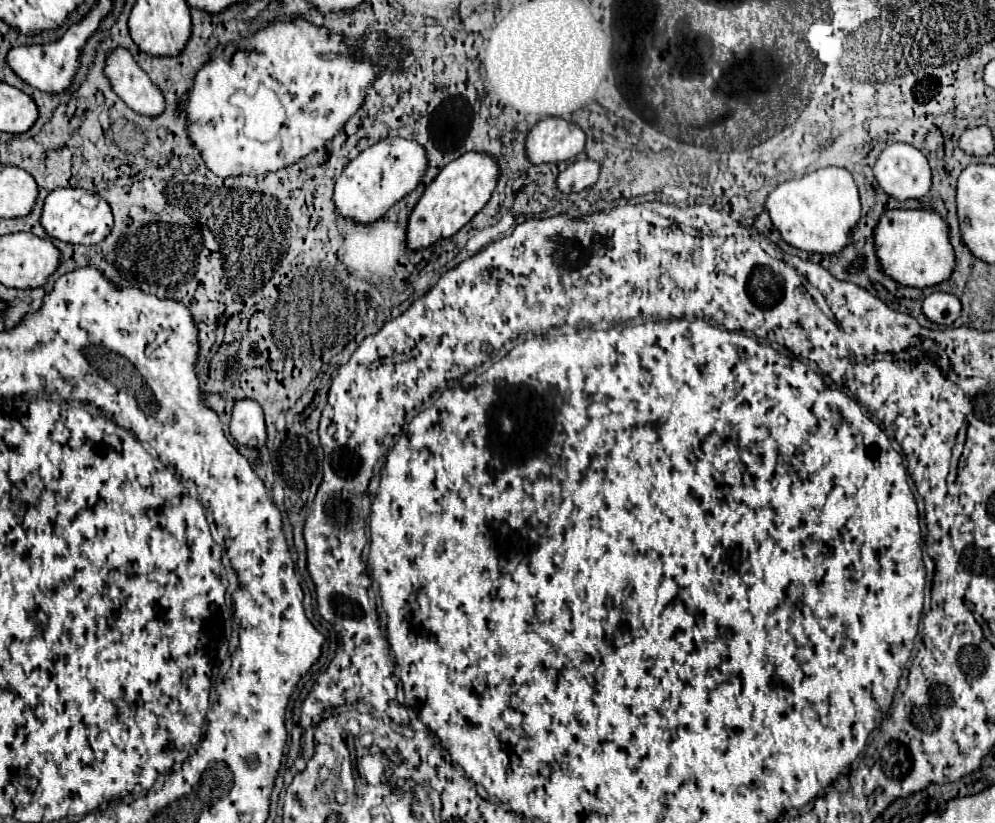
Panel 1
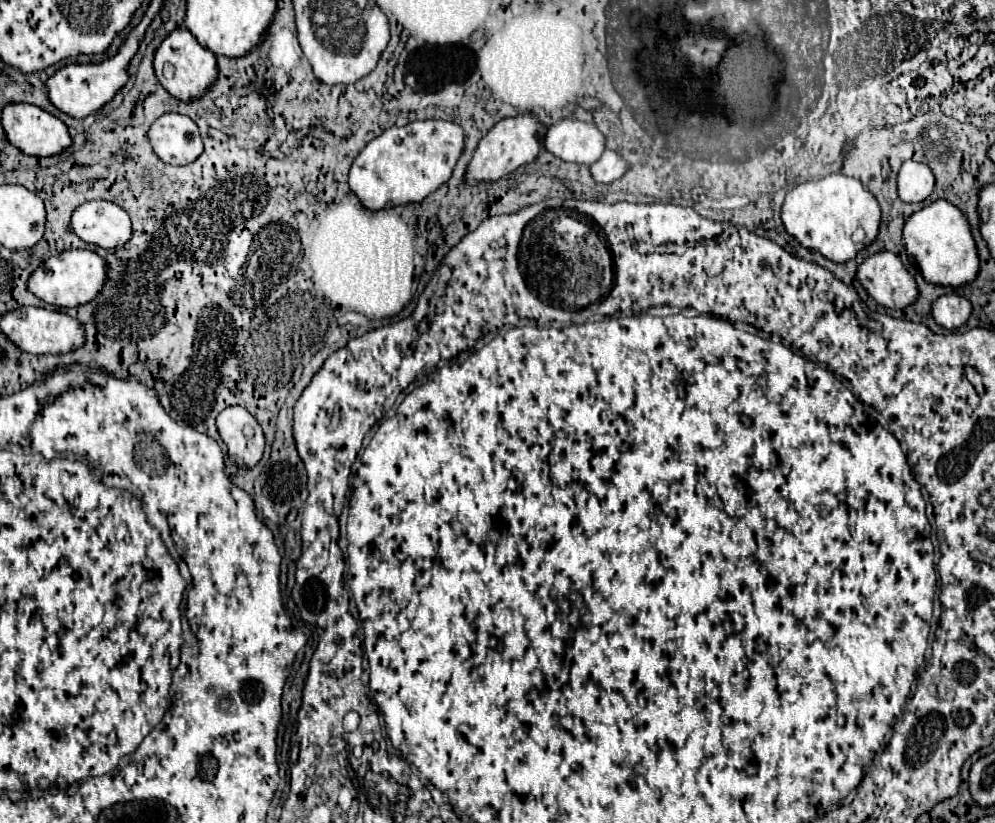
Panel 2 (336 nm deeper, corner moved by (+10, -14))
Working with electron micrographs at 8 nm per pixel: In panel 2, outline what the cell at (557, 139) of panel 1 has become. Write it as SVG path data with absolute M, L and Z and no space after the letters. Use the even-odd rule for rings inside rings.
M562 119L548 127L542 147L554 157L570 163L592 165L604 153L604 135L594 123L582 123L576 119Z

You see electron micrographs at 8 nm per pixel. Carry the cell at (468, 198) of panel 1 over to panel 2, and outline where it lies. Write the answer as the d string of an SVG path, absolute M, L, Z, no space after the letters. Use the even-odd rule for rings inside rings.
M518 115L510 119L502 119L496 123L486 137L480 139L472 161L466 167L464 181L468 185L478 185L478 183L492 183L498 181L500 177L516 171L520 165L532 163L538 153L540 153L540 137L538 133L546 133L546 129L534 119L534 115Z

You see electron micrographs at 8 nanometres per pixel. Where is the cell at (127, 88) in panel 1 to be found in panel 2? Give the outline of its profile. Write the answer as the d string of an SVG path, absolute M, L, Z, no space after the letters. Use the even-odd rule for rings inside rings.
M180 113L158 117L148 131L148 139L154 153L168 165L188 165L204 149L196 123Z

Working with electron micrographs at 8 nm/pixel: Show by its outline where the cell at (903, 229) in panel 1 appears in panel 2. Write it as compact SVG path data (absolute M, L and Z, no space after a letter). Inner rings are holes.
M938 199L928 207L922 207L904 223L904 243L908 259L922 271L922 277L930 285L950 285L960 287L970 283L978 273L978 251L970 233L970 225L964 213L948 203Z

